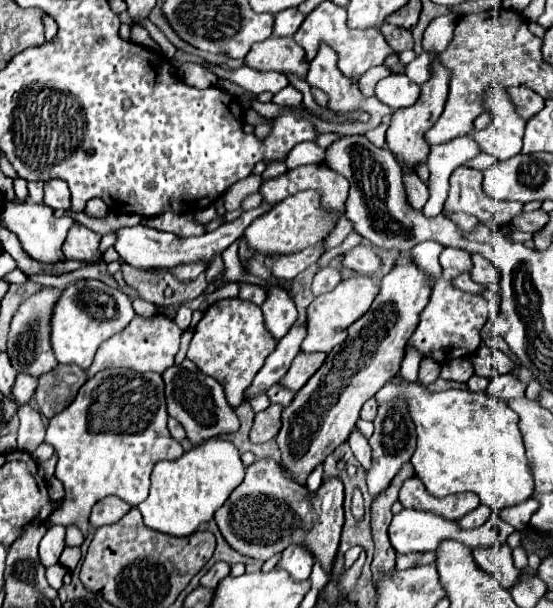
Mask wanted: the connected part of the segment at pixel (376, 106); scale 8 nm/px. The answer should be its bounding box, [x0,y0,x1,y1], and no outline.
[306,46,392,114]

